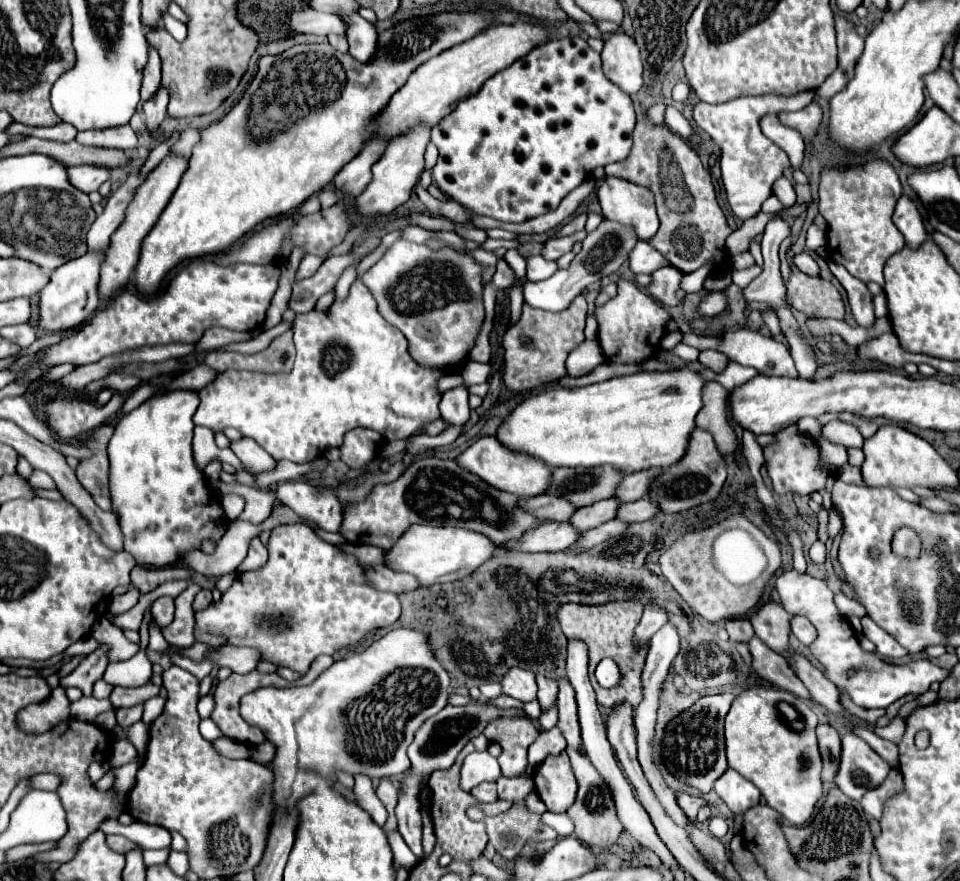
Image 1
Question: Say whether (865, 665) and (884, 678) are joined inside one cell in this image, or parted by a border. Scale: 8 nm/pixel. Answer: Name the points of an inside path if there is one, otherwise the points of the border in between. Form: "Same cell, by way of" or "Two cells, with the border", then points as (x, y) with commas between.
Same cell, by way of (872, 674)

